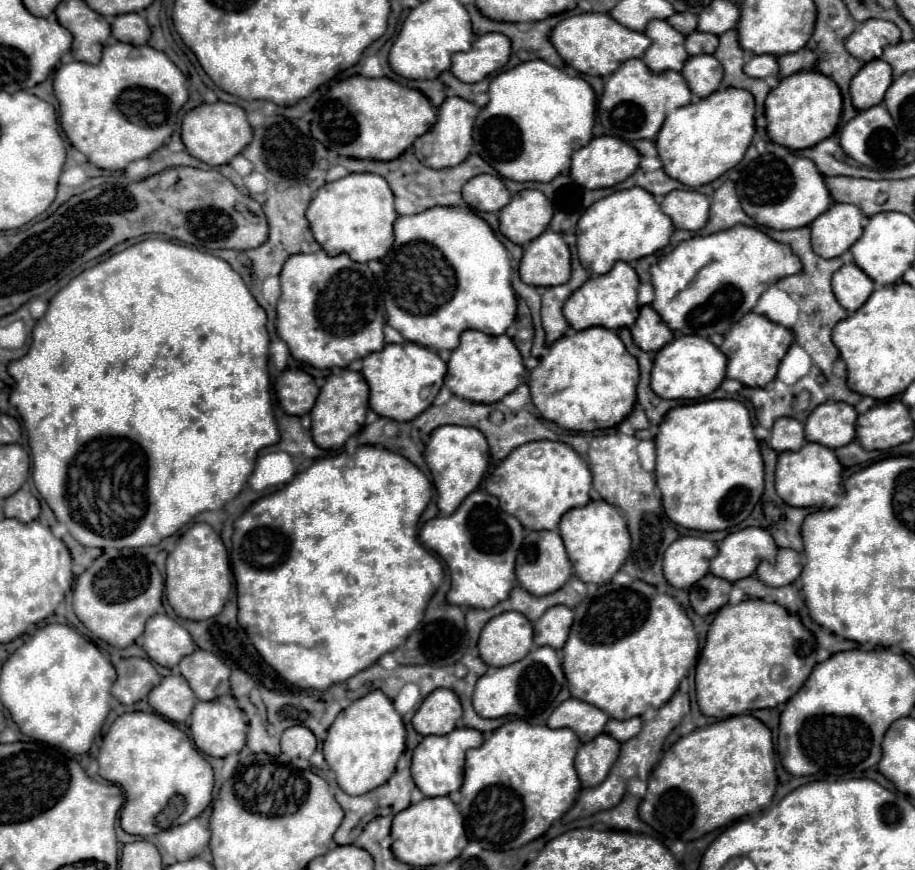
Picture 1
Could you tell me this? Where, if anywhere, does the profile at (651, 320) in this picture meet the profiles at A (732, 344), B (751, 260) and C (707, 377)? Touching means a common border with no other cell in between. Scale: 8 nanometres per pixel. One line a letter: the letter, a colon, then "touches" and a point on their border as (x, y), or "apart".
A: apart
B: touches (661, 319)
C: touches (665, 345)

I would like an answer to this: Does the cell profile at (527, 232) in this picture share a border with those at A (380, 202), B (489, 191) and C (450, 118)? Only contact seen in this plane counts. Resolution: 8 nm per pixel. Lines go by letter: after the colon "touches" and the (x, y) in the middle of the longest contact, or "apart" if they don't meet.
A: apart
B: touches (506, 204)
C: apart

